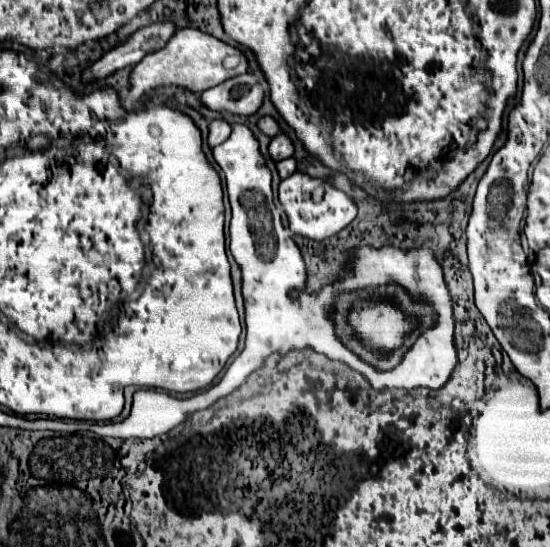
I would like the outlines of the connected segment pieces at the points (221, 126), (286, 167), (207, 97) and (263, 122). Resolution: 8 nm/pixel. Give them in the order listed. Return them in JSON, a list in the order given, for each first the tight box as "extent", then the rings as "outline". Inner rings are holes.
[{"extent":[209,118,231,146],"outline":[[[215,118],[209,124],[209,146],[217,146],[225,142],[231,134],[231,124],[225,118]]]},{"extent":[277,156,297,178],"outline":[[[293,156],[287,158],[287,160],[281,160],[281,162],[277,162],[277,170],[279,170],[281,178],[287,178],[297,170],[297,160]]]},{"extent":[201,72,267,116],"outline":[[[245,72],[241,76],[225,80],[223,84],[217,84],[215,88],[201,92],[201,100],[211,110],[227,110],[233,114],[249,116],[261,108],[263,98],[267,96],[265,90],[267,82],[263,78]]]},{"extent":[259,116,279,136],"outline":[[[263,116],[261,120],[259,120],[259,128],[267,134],[267,136],[275,136],[275,134],[279,134],[279,122],[273,118],[273,116]]]}]

